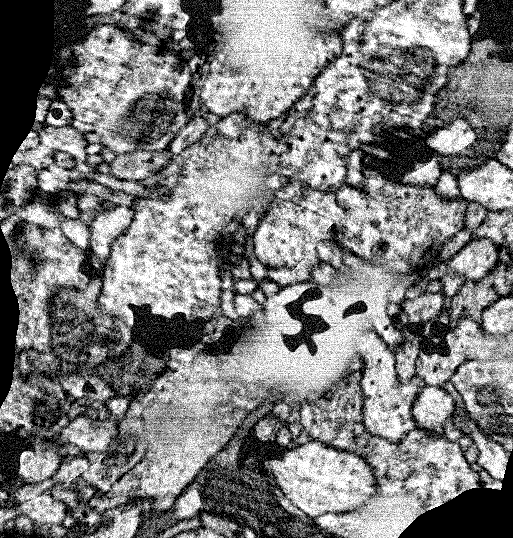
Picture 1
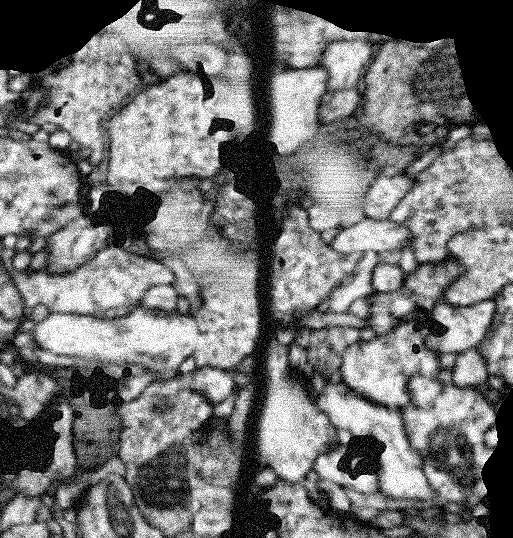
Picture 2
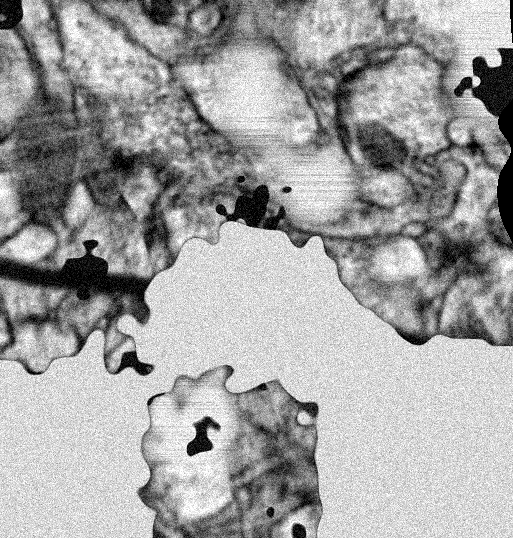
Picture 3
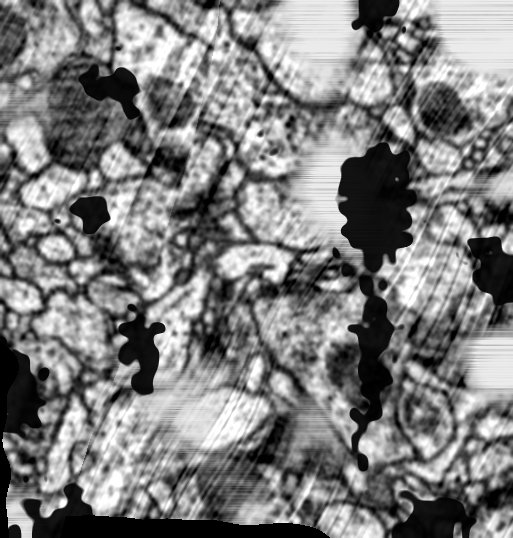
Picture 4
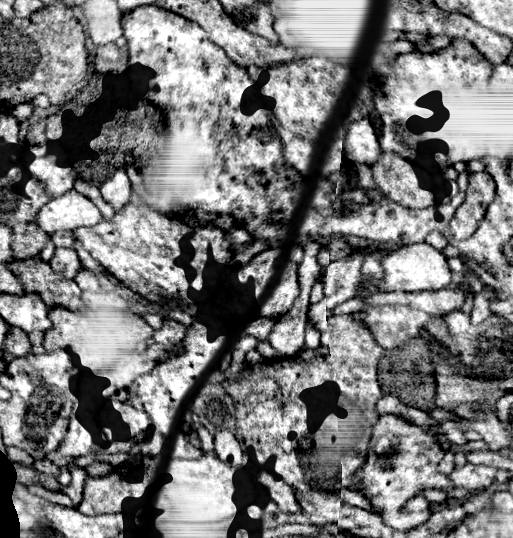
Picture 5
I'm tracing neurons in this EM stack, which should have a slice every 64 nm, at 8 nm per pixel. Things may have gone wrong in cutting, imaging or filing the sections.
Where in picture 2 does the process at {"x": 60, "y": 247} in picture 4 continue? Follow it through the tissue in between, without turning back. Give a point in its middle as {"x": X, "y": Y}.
{"x": 386, "y": 280}

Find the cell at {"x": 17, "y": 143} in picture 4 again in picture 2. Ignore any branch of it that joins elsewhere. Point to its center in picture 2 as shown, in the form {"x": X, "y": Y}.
{"x": 381, "y": 199}

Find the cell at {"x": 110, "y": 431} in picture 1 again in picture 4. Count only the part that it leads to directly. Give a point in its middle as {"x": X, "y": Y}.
{"x": 493, "y": 427}

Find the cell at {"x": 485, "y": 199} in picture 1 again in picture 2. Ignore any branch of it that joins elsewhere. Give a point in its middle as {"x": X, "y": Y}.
{"x": 374, "y": 236}

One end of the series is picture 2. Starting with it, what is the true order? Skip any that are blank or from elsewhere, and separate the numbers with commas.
2, 5, 3, 4, 1

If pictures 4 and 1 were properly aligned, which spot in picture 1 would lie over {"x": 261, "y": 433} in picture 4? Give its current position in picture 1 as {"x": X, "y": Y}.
{"x": 270, "y": 486}

